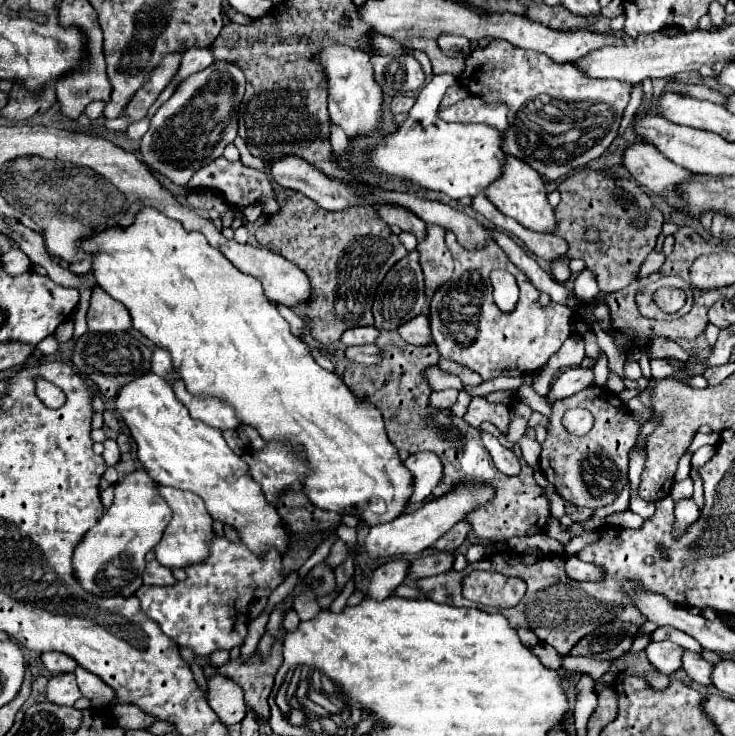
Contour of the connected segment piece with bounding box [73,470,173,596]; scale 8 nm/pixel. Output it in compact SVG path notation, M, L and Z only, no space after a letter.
M135 470L129 476L125 476L121 482L115 484L115 500L113 500L111 508L85 534L83 542L75 548L75 554L73 554L75 578L83 584L83 588L87 588L89 592L93 592L97 596L119 596L119 594L131 596L141 586L141 574L145 570L145 554L159 544L161 534L173 516L173 510L165 504L165 500L157 492L157 486L159 484L155 480L151 480L145 470Z

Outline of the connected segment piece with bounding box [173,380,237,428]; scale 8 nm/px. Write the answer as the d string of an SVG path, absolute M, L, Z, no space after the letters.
M183 380L173 382L175 396L187 406L189 414L213 428L237 428L235 410L229 404L223 404L215 398L199 398L185 390Z

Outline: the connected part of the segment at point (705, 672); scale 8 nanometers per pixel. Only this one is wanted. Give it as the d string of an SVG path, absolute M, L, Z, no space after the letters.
M685 650L683 654L683 670L687 676L691 676L695 682L709 686L711 684L711 672L713 672L713 662L709 662L705 656L695 654L691 650Z

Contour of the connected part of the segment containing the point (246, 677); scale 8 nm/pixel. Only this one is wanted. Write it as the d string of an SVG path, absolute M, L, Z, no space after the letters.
M275 640L271 652L267 656L259 656L253 652L249 658L235 660L261 660L261 662L225 662L219 666L219 674L229 676L245 690L247 706L257 712L263 720L269 718L269 692L273 690L275 672L281 666L281 640Z

